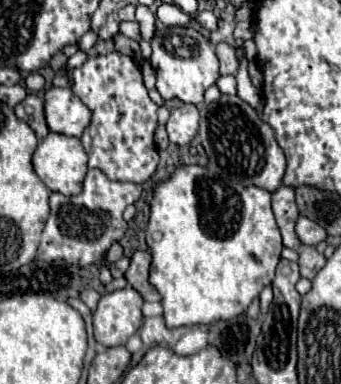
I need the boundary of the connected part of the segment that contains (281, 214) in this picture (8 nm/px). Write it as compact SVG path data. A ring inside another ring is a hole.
M278 187L272 193L272 211L278 223L278 229L282 233L282 243L284 247L296 249L300 245L296 233L294 233L294 223L298 219L298 207L294 203L294 189L290 187Z

